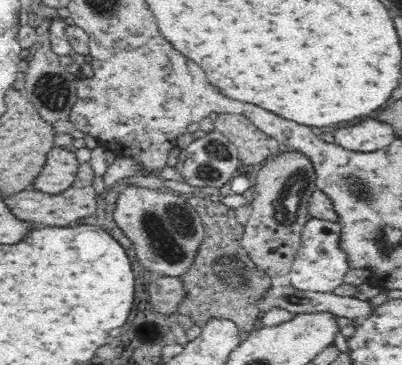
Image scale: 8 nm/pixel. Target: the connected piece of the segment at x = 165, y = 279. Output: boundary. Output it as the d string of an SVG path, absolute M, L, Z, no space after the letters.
M161 275L150 282L149 294L156 312L177 317L179 303L183 302L186 292L179 277Z

